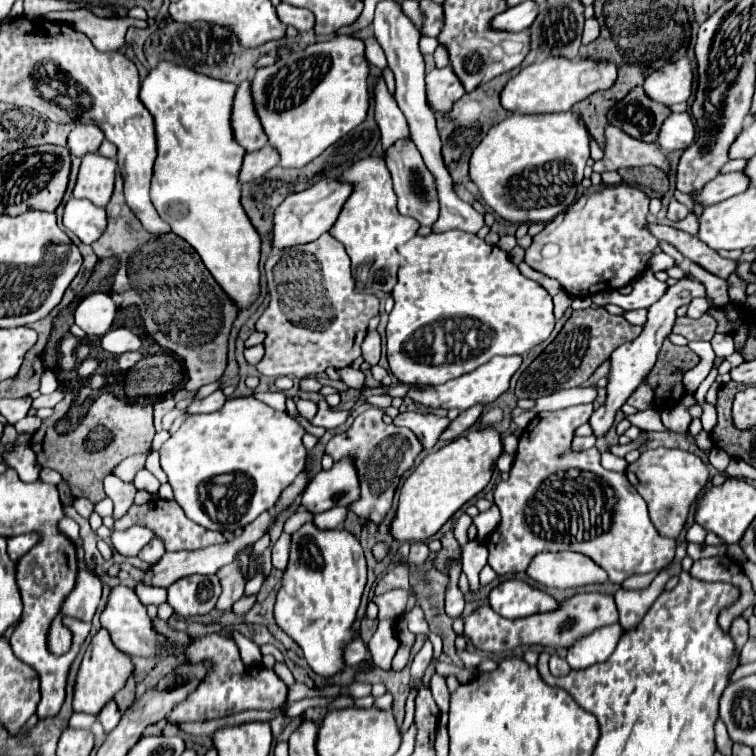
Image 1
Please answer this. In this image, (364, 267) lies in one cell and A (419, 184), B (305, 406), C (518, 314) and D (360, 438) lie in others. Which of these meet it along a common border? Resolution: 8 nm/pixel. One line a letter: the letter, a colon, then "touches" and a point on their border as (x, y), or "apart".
A: touches (396, 194)
B: apart
C: touches (398, 261)
D: apart

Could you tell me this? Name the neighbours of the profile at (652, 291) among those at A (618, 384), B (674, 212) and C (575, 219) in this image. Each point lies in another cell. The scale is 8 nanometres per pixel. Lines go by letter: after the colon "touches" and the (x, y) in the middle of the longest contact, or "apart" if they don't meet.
A: touches (658, 298)
B: apart
C: touches (604, 290)

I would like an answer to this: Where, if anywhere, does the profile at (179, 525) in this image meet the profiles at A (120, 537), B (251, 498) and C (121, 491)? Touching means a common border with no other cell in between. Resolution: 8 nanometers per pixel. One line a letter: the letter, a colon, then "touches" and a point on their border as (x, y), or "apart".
A: touches (142, 525)
B: touches (196, 522)
C: touches (125, 513)

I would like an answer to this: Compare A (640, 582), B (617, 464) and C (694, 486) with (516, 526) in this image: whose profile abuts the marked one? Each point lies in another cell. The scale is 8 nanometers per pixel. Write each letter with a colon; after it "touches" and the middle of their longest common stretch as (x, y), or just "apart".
A: touches (638, 574)
B: touches (606, 468)
C: touches (647, 508)

